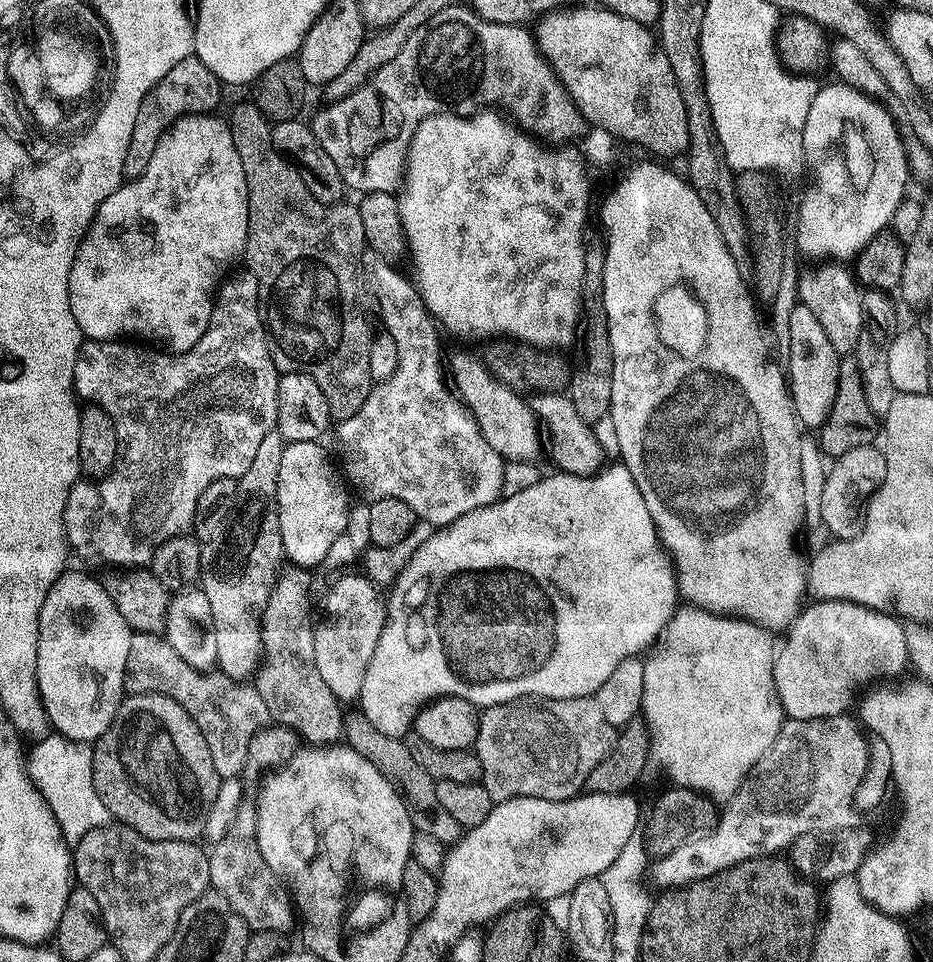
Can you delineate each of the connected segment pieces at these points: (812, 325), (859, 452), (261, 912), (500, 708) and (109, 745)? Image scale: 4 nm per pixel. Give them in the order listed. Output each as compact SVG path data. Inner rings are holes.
M797 303L788 312L788 364L786 379L792 393L792 405L796 419L805 429L818 430L828 420L830 406L834 406L834 394L838 394L838 370L841 353L834 350L826 330L822 330L818 318L806 305Z
M861 442L857 448L848 448L846 454L835 457L827 469L828 477L826 478L826 486L822 486L822 525L825 529L828 528L829 537L838 540L853 540L855 536L860 533L860 525L864 523L864 507L868 501L872 499L872 495L879 490L882 486L882 482L886 478L886 458L884 457L883 451L881 451L879 447L871 448L870 445L871 443Z
M270 726L253 738L248 750L248 760L245 762L242 773L245 789L238 814L226 838L222 838L222 842L211 845L208 852L211 887L218 894L222 894L226 902L230 902L234 914L238 914L238 918L242 918L244 925L252 932L285 934L284 932L290 931L291 928L293 931L294 928L292 897L289 896L288 889L280 883L280 879L270 870L270 866L266 866L266 858L262 858L262 850L258 850L258 814L256 813L258 792L256 787L262 780L260 771L267 764L272 764L271 766L284 764L296 751L298 751L298 738L288 728Z
M522 696L518 700L502 702L489 708L483 709L479 713L476 742L474 751L480 763L480 780L484 788L492 795L493 801L499 802L509 800L515 796L525 796L526 798L546 798L547 800L570 800L573 796L581 795L585 791L584 783L586 778L590 778L590 770L610 754L616 743L618 735L617 729L613 728L610 722L606 722L606 717L602 715L602 710L598 710L598 702L590 696L579 696L578 698L554 698L546 699L545 696Z
M162 694L125 695L110 726L92 748L94 790L113 821L151 840L199 841L218 794L221 778L214 770L202 730L174 698Z

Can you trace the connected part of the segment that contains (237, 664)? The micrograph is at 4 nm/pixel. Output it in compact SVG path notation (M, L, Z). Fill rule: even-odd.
M275 430L262 438L246 474L236 481L236 508L225 526L225 533L218 542L205 544L202 548L198 584L206 594L206 602L210 602L214 638L218 638L216 663L219 671L232 682L247 681L244 680L247 676L248 679L255 677L264 659L264 612L286 564L276 509L278 470L282 467L285 443L282 434Z

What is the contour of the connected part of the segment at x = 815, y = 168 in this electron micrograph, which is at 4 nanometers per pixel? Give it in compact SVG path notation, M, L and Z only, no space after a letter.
M831 82L817 87L814 102L810 102L810 114L806 114L804 131L804 162L807 175L812 181L800 200L800 225L796 228L796 240L816 258L831 258L836 262L848 262L896 216L910 177L910 155L904 149L904 140L883 108L879 99L851 88L849 84Z

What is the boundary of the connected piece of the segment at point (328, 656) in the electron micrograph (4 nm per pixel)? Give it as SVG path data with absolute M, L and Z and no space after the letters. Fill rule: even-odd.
M367 575L344 576L328 592L328 597L324 600L324 612L328 615L328 620L321 624L317 623L313 627L314 634L314 666L318 666L318 674L322 674L322 679L326 681L326 686L330 686L330 694L341 702L359 701L362 681L366 678L366 666L370 666L370 658L374 658L374 650L378 646L378 638L382 638L384 621L386 619L386 604L379 598L379 589L368 579Z

